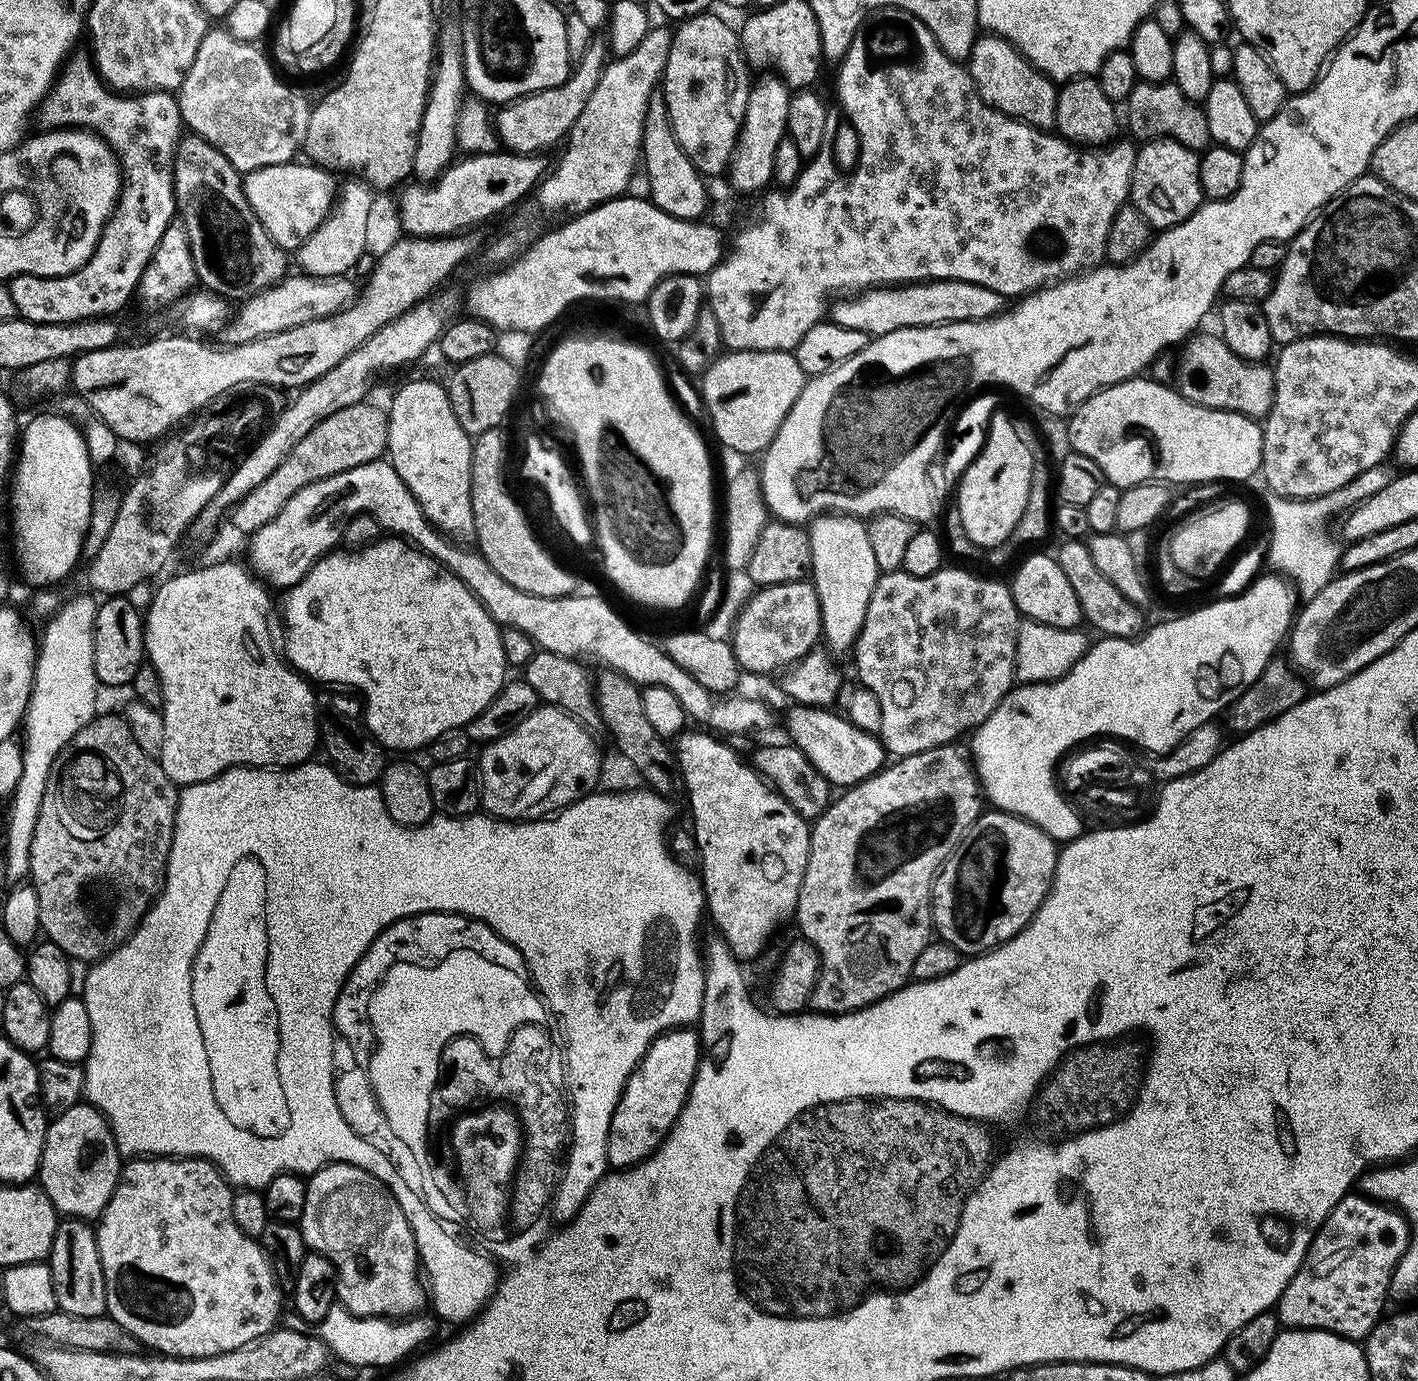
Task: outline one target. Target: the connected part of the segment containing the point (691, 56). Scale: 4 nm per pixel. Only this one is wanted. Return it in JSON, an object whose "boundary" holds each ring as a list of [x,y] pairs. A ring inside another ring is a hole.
{"boundary":[[[706,11],[701,16],[679,21],[677,28],[680,29],[672,32],[672,45],[662,81],[670,126],[674,126],[674,138],[678,138],[692,165],[708,178],[729,171],[736,143],[740,141],[740,127],[744,125],[750,87],[750,65],[741,49],[737,29],[732,29],[722,17],[712,15],[711,11]]]}

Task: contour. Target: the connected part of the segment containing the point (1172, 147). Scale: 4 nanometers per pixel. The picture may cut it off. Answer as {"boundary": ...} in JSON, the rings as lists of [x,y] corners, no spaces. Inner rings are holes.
{"boundary":[[[1150,140],[1139,145],[1134,170],[1130,203],[1146,218],[1153,229],[1163,230],[1189,220],[1205,203],[1200,181],[1200,153],[1173,140]]]}

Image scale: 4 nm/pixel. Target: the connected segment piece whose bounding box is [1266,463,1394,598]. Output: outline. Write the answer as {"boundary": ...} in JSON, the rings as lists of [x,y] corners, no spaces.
{"boundary":[[[1387,463],[1374,466],[1358,474],[1358,478],[1342,486],[1342,490],[1334,490],[1313,500],[1283,500],[1280,496],[1269,495],[1268,516],[1272,519],[1272,541],[1266,544],[1266,560],[1269,565],[1272,563],[1271,571],[1291,581],[1301,597],[1318,594],[1318,590],[1322,590],[1337,575],[1342,551],[1341,545],[1336,545],[1324,529],[1328,519],[1347,513],[1349,508],[1356,507],[1370,494],[1378,494],[1382,486],[1390,486],[1394,472],[1388,467]]]}

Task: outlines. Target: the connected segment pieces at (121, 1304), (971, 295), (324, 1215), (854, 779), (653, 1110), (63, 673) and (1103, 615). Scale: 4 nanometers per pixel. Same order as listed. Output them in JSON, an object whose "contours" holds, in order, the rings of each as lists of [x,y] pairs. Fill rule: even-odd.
{"contours":[[[[132,1158],[121,1167],[120,1180],[116,1183],[110,1202],[98,1217],[96,1241],[98,1254],[102,1258],[102,1274],[106,1282],[107,1315],[111,1316],[118,1326],[139,1340],[145,1349],[161,1356],[181,1356],[184,1360],[193,1360],[203,1356],[222,1354],[230,1350],[238,1350],[238,1346],[246,1346],[246,1342],[254,1342],[281,1323],[280,1295],[282,1289],[272,1272],[266,1254],[260,1249],[253,1237],[238,1230],[238,1222],[234,1222],[232,1209],[233,1185],[224,1179],[219,1168],[211,1160],[199,1158]]],[[[925,280],[922,284],[870,288],[851,298],[837,299],[830,308],[830,320],[838,326],[862,330],[869,337],[875,338],[903,328],[985,320],[999,316],[1005,308],[1006,297],[990,290],[990,286],[978,286],[974,282],[961,280]]],[[[327,1164],[307,1177],[306,1210],[299,1222],[304,1243],[313,1252],[321,1252],[336,1267],[336,1295],[339,1303],[356,1316],[408,1318],[426,1304],[426,1284],[422,1279],[420,1255],[402,1206],[394,1194],[374,1174],[353,1164]]],[[[793,703],[788,712],[787,739],[796,745],[828,783],[840,790],[847,790],[854,784],[861,784],[876,775],[885,767],[886,749],[879,735],[866,730],[858,730],[858,726],[850,723],[847,715],[840,716],[836,710],[827,707],[814,708],[811,704]]],[[[688,1026],[663,1032],[648,1047],[639,1066],[630,1074],[610,1118],[606,1142],[609,1169],[634,1168],[660,1149],[660,1143],[670,1134],[678,1114],[682,1114],[682,1106],[692,1089],[701,1055],[700,1033]]],[[[91,595],[88,596],[65,599],[58,611],[45,623],[49,624],[44,628],[44,638],[42,636],[38,642],[32,693],[22,721],[22,778],[10,797],[12,814],[8,818],[8,858],[4,872],[12,882],[23,881],[29,875],[30,842],[34,842],[34,826],[38,826],[38,810],[42,806],[42,794],[48,785],[49,774],[74,734],[86,727],[98,712],[98,681],[94,674],[92,637],[98,604],[91,600]]],[[[1068,538],[1063,541],[1064,545],[1054,552],[1058,566],[1062,566],[1066,579],[1070,581],[1070,587],[1078,597],[1078,606],[1082,606],[1082,614],[1086,624],[1100,631],[1099,635],[1113,640],[1134,640],[1145,631],[1145,609],[1139,604],[1130,602],[1122,590],[1117,590],[1110,578],[1102,575],[1102,570],[1094,566],[1094,562],[1088,553],[1088,545],[1083,539]]]]}

